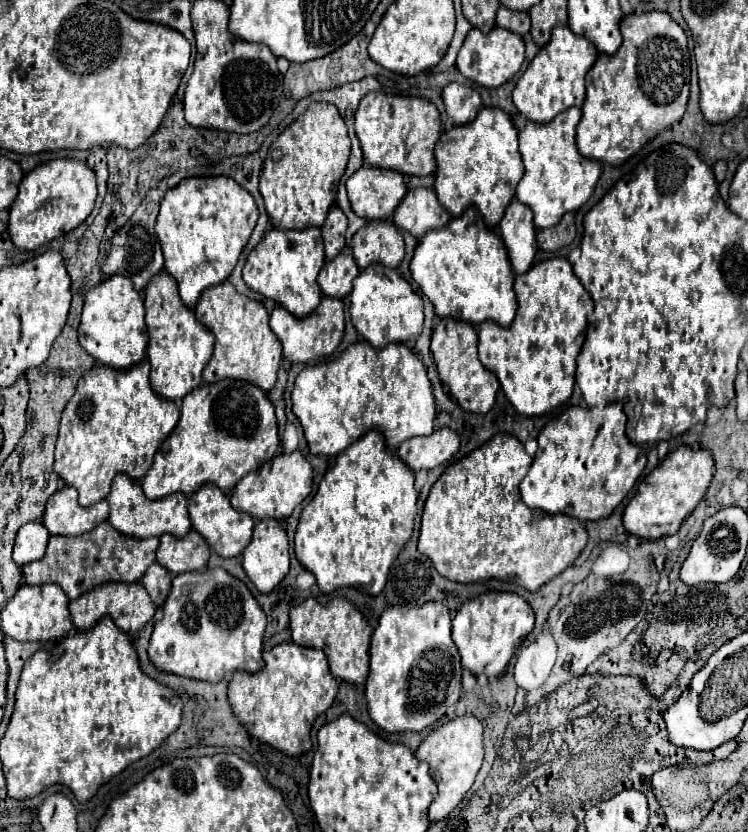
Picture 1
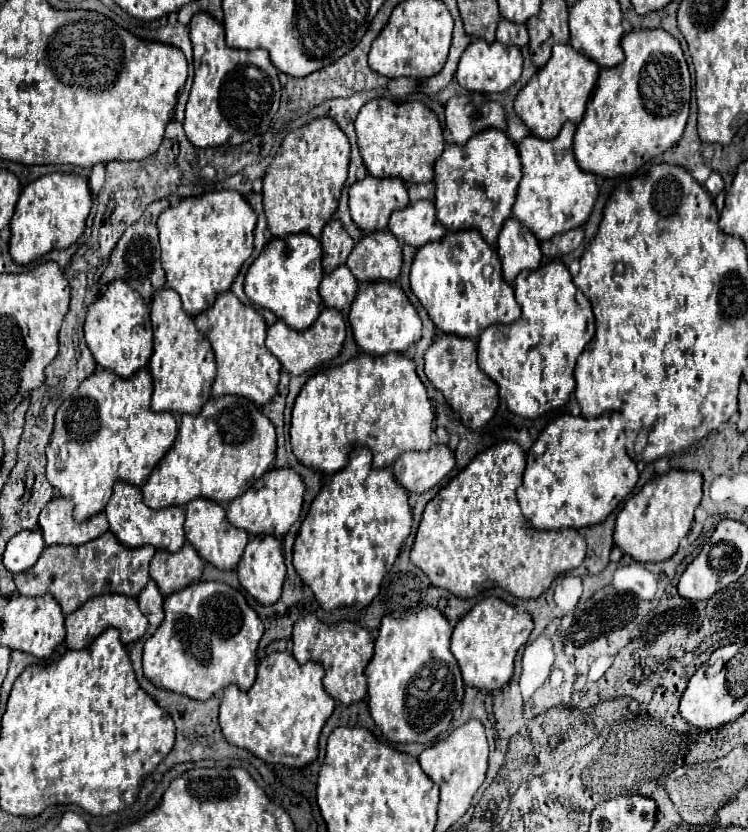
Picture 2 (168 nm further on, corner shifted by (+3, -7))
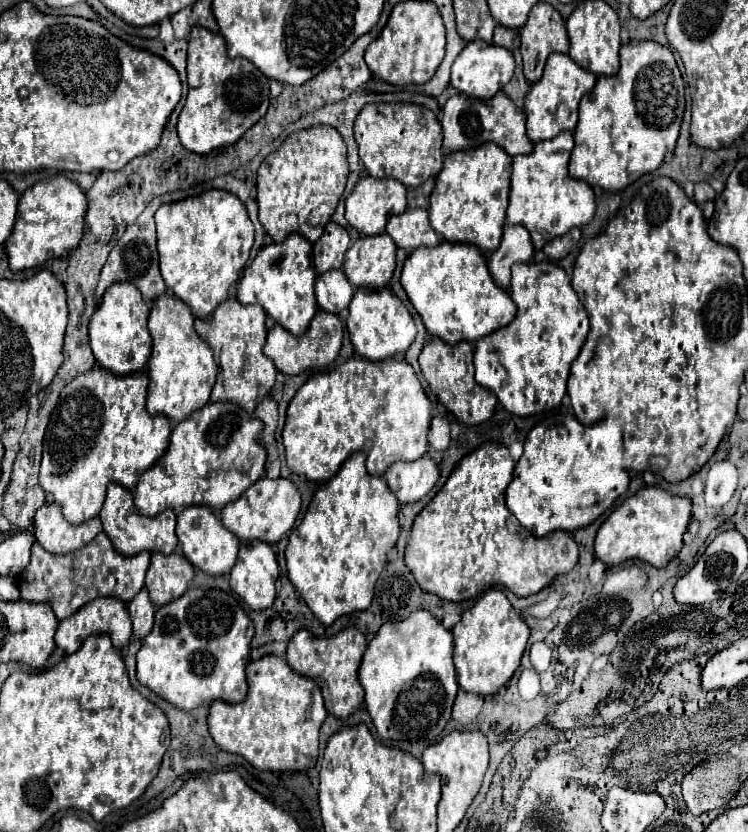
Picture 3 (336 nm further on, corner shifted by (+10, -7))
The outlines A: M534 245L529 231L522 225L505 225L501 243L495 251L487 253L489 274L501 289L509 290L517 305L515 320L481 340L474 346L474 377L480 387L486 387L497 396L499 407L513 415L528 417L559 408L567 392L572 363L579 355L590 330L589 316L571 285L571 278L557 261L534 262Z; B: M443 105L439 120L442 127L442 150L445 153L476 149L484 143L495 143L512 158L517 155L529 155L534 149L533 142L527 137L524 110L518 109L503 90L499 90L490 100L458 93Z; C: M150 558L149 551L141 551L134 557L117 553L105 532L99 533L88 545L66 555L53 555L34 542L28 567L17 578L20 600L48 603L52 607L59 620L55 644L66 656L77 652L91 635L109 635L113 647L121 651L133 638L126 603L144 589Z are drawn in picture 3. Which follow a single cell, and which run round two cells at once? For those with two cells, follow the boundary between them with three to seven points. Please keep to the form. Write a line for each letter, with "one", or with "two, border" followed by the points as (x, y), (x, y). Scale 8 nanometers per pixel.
A: two, border (531, 260), (515, 262), (510, 267), (509, 289)
B: one
C: two, border (125, 604), (120, 598), (114, 596), (100, 596), (87, 602), (73, 614), (59, 620)

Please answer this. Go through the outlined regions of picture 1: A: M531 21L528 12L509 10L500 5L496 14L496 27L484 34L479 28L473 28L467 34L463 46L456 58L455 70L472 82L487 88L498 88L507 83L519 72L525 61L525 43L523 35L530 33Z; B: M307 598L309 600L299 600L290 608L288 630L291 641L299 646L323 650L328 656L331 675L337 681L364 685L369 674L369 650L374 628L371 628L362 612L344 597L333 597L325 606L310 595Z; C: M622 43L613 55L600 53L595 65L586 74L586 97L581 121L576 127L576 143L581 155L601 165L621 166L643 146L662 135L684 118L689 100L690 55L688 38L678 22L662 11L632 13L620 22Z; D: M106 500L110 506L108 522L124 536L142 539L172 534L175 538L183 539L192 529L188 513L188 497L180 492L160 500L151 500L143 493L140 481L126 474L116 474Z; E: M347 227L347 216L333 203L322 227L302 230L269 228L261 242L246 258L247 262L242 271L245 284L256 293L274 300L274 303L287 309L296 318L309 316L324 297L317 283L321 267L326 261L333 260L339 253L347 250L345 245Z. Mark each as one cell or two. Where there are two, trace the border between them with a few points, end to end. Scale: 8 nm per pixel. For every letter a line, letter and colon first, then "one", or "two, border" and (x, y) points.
A: two, border (496, 27), (503, 27), (522, 36)
B: one
C: one
D: one
E: two, border (320, 227), (323, 244), (325, 261)

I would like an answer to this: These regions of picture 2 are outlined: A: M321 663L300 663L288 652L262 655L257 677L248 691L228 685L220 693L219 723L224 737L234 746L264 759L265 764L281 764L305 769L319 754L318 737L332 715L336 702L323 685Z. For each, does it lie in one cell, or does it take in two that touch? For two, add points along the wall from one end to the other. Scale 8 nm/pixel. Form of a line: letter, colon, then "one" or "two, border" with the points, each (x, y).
A: one

